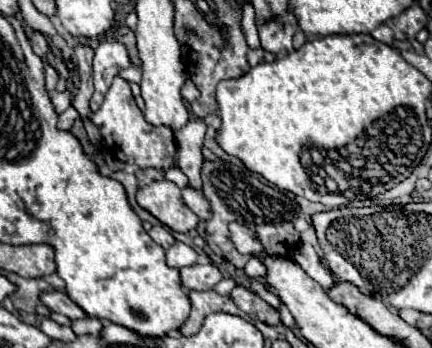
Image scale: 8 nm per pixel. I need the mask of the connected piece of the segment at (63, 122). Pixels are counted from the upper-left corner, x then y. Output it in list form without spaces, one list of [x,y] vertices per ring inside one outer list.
[[[69,107],[65,113],[61,113],[59,115],[59,121],[57,121],[57,129],[61,129],[61,131],[69,131],[71,127],[73,127],[73,121],[79,117],[79,113],[73,109],[73,107]]]

